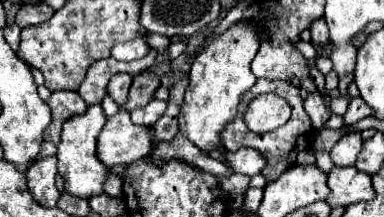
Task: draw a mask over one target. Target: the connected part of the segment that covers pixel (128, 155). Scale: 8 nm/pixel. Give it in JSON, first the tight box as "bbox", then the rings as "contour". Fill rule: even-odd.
{"bbox":[97,110,151,168],"contour":[[[119,110],[101,130],[97,148],[101,162],[105,162],[109,168],[115,164],[133,164],[151,152],[151,130],[147,126],[133,124],[129,112]]]}

